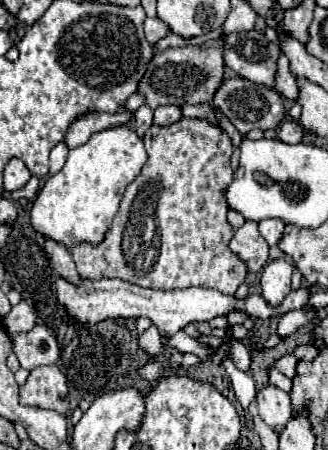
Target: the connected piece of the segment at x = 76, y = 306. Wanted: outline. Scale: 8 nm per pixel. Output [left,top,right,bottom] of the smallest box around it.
[57,280,311,338]

